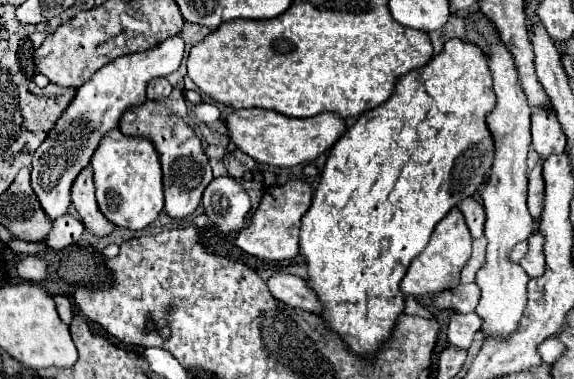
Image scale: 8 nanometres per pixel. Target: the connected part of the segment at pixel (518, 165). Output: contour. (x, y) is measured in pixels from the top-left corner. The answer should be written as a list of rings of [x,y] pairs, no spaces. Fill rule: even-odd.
[[[486,20],[478,22],[476,26],[490,42],[492,50],[488,56],[488,66],[492,70],[494,78],[494,92],[496,92],[496,108],[488,114],[486,122],[488,128],[494,136],[496,144],[496,158],[494,166],[490,172],[490,180],[482,192],[482,202],[486,210],[486,226],[484,226],[484,236],[488,240],[488,252],[486,252],[486,264],[478,270],[476,274],[476,284],[482,292],[480,304],[476,306],[476,312],[482,320],[482,334],[484,340],[496,338],[496,340],[506,340],[510,338],[522,318],[522,310],[526,306],[526,284],[528,284],[528,274],[520,268],[520,264],[510,262],[510,252],[512,246],[528,240],[532,230],[534,230],[534,220],[526,208],[526,154],[530,146],[530,114],[532,110],[526,104],[524,92],[518,84],[518,72],[514,68],[514,58],[506,50],[502,42],[498,42],[496,34],[488,26]]]

